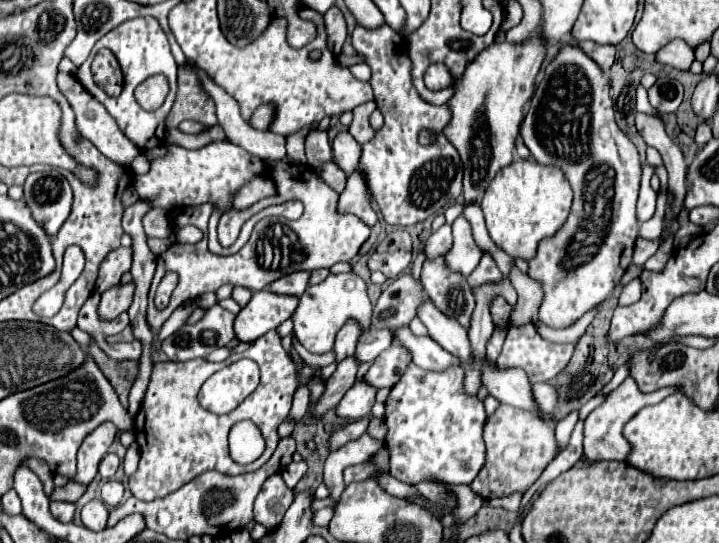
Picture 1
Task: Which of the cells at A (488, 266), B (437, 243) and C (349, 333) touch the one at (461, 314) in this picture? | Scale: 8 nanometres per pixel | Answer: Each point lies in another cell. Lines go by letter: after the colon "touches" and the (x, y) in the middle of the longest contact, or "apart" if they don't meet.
A: touches (469, 284)
B: touches (434, 258)
C: apart

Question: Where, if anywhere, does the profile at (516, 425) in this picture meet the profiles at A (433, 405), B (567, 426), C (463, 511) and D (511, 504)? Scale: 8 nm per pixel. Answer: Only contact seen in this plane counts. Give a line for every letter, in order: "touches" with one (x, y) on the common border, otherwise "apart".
A: touches (484, 451)
B: touches (556, 439)
C: touches (477, 493)
D: touches (505, 496)

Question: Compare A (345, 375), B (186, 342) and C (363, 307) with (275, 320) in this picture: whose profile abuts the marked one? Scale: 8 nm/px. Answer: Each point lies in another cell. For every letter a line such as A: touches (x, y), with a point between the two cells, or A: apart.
A: apart
B: touches (233, 326)
C: touches (295, 308)

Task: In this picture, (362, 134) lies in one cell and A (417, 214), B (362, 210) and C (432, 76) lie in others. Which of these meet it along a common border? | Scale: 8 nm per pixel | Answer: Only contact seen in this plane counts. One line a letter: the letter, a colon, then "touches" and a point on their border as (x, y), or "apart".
A: touches (370, 139)
B: apart
C: apart

